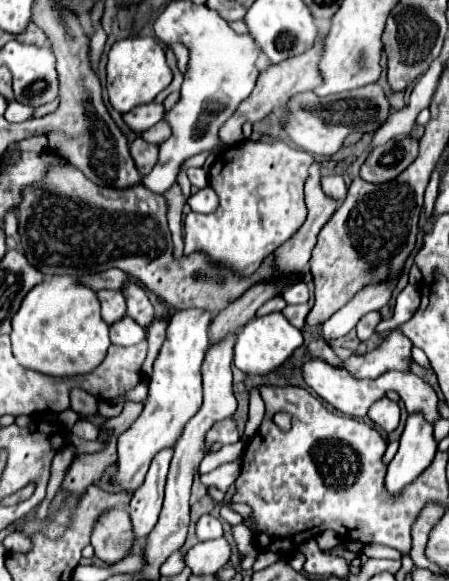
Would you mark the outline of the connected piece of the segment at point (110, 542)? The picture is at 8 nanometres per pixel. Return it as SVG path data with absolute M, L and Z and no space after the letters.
M115 507L99 515L91 533L91 545L95 549L95 557L99 557L109 565L117 563L129 553L133 543L135 537L125 507Z

